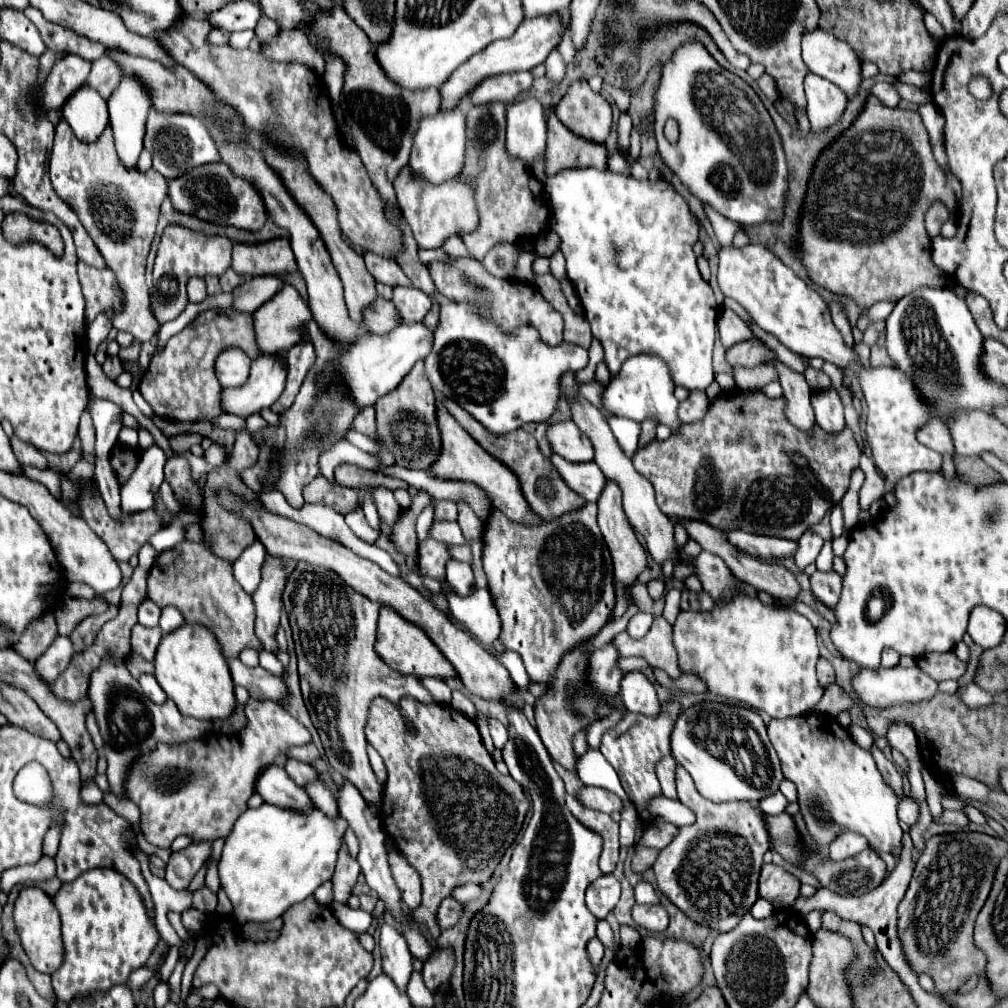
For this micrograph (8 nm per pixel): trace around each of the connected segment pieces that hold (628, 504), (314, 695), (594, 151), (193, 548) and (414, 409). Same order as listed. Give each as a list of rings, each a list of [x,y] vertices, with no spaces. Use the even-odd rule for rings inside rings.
[[[575,371],[563,373],[563,377],[561,377],[559,383],[561,383],[563,395],[569,399],[573,423],[591,439],[591,443],[595,447],[595,459],[593,461],[599,465],[599,469],[603,469],[603,473],[605,473],[607,479],[613,479],[621,487],[621,491],[623,491],[623,509],[625,509],[627,519],[631,521],[631,527],[645,539],[645,545],[647,545],[651,557],[657,563],[673,561],[675,565],[679,565],[681,547],[675,541],[675,525],[671,525],[671,519],[657,509],[653,485],[635,471],[631,459],[621,451],[619,443],[615,441],[615,435],[611,433],[611,427],[607,425],[605,415],[595,405],[591,405],[585,397],[577,395],[579,393],[579,387],[577,387],[577,379],[575,379]]]
[[[299,561],[295,571],[287,577],[283,603],[293,629],[303,699],[311,713],[313,725],[321,735],[329,765],[351,781],[361,791],[365,801],[381,805],[383,787],[375,779],[369,765],[365,741],[371,701],[375,697],[383,697],[391,699],[393,705],[399,705],[399,699],[409,693],[417,701],[433,705],[435,697],[423,689],[419,677],[401,675],[379,657],[375,651],[377,617],[381,609],[379,603],[351,589],[351,585],[347,585],[335,571]],[[321,725],[335,725],[337,735],[331,737]]]
[[[549,113],[547,153],[545,153],[547,175],[555,175],[561,169],[583,169],[583,167],[595,167],[605,171],[607,147],[577,137],[555,117],[555,113]]]
[[[181,541],[175,549],[157,555],[155,565],[149,571],[149,599],[159,607],[173,605],[183,613],[185,621],[201,623],[213,631],[227,659],[229,653],[241,653],[245,647],[261,649],[253,631],[255,603],[253,597],[235,581],[233,563],[213,557],[211,551],[197,543]]]
[[[417,361],[407,377],[391,393],[379,397],[377,409],[377,429],[379,437],[387,443],[389,451],[397,457],[397,465],[409,469],[429,469],[441,451],[439,429],[435,421],[435,393],[425,379],[423,361]]]

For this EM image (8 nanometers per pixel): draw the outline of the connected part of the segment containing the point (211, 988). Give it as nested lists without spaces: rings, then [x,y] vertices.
[[[213,984],[205,985],[199,989],[191,988],[191,991],[196,992],[196,994],[205,1000],[217,999],[220,997],[218,988]]]

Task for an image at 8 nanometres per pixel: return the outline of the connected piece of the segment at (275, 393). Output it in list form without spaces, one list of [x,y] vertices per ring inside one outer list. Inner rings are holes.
[[[259,357],[251,363],[247,381],[241,387],[227,387],[221,391],[221,409],[227,415],[247,419],[261,409],[269,409],[285,387],[287,369],[275,357]]]

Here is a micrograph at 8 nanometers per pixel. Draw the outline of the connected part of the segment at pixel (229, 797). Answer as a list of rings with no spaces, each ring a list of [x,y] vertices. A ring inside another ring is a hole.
[[[249,699],[243,711],[247,725],[229,743],[189,741],[185,743],[187,755],[183,753],[183,761],[181,745],[157,745],[157,749],[133,763],[125,789],[127,797],[141,809],[141,831],[149,843],[171,847],[179,835],[191,837],[193,843],[227,837],[255,793],[259,773],[269,765],[283,767],[291,747],[311,743],[311,733],[279,703]]]

